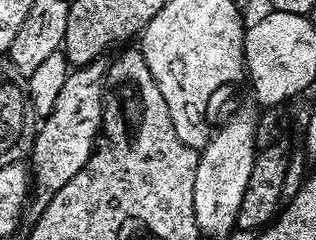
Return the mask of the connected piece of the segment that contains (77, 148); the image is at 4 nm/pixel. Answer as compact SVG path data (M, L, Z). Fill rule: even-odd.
M103 62L88 63L84 67L69 70L54 109L43 116L30 152L30 211L33 216L42 214L46 205L86 165L96 145L100 133L100 122L104 116L104 77L106 67Z

